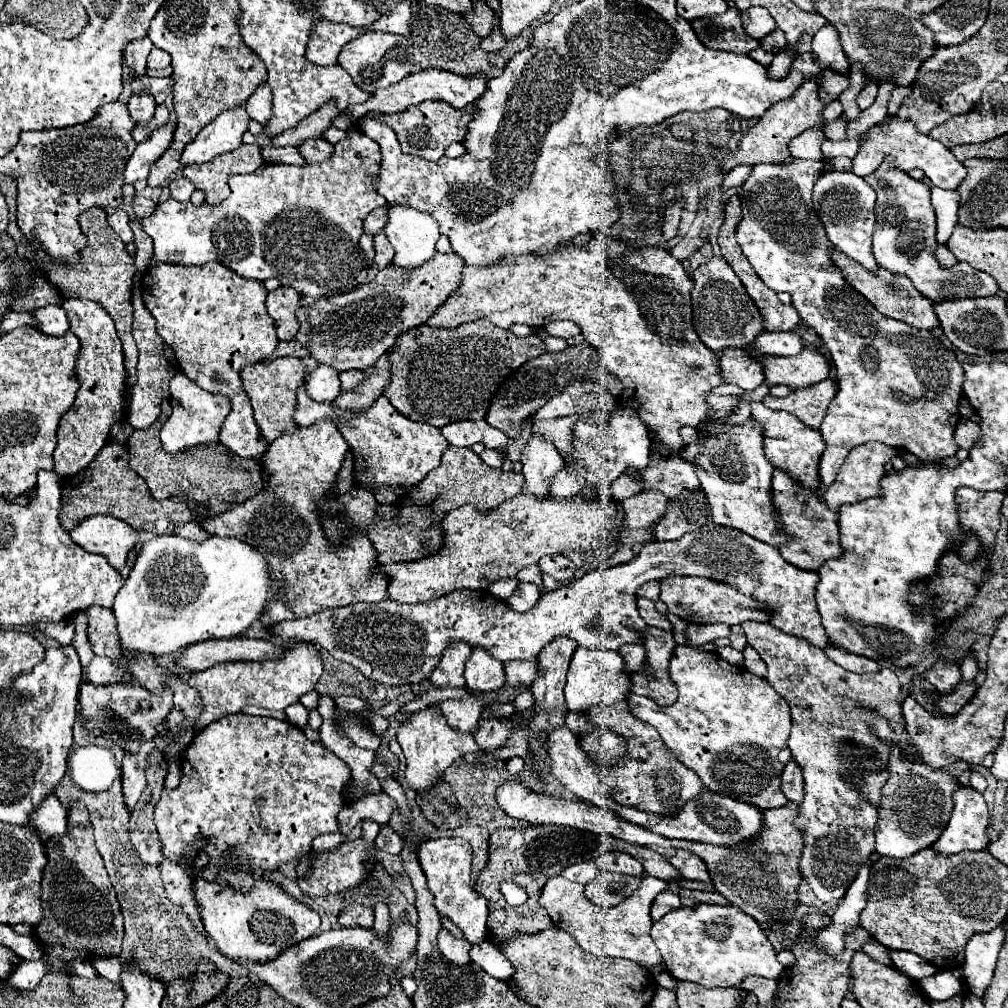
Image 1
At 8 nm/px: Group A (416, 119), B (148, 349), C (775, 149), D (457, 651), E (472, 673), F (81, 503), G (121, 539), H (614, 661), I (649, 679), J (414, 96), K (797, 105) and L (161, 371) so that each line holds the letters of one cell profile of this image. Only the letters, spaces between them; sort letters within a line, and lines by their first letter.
A
B L
C K
D
E
F
G
H
I
J

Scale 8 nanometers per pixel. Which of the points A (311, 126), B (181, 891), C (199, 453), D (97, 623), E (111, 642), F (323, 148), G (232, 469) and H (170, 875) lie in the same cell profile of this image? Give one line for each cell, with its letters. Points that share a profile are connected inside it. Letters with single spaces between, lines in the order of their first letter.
A
B H
C G
D E
F

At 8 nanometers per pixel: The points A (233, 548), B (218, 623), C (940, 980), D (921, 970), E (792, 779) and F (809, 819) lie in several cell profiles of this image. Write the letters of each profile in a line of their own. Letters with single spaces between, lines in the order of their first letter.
A B
C
D
E
F

